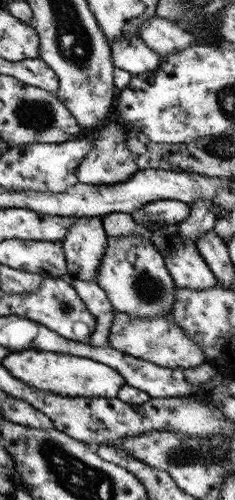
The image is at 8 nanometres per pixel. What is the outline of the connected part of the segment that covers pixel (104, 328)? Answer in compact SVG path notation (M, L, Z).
M69 279L69 285L76 291L77 297L84 303L88 312L96 319L95 329L85 343L88 346L108 347L108 331L114 310L106 293L94 281Z

